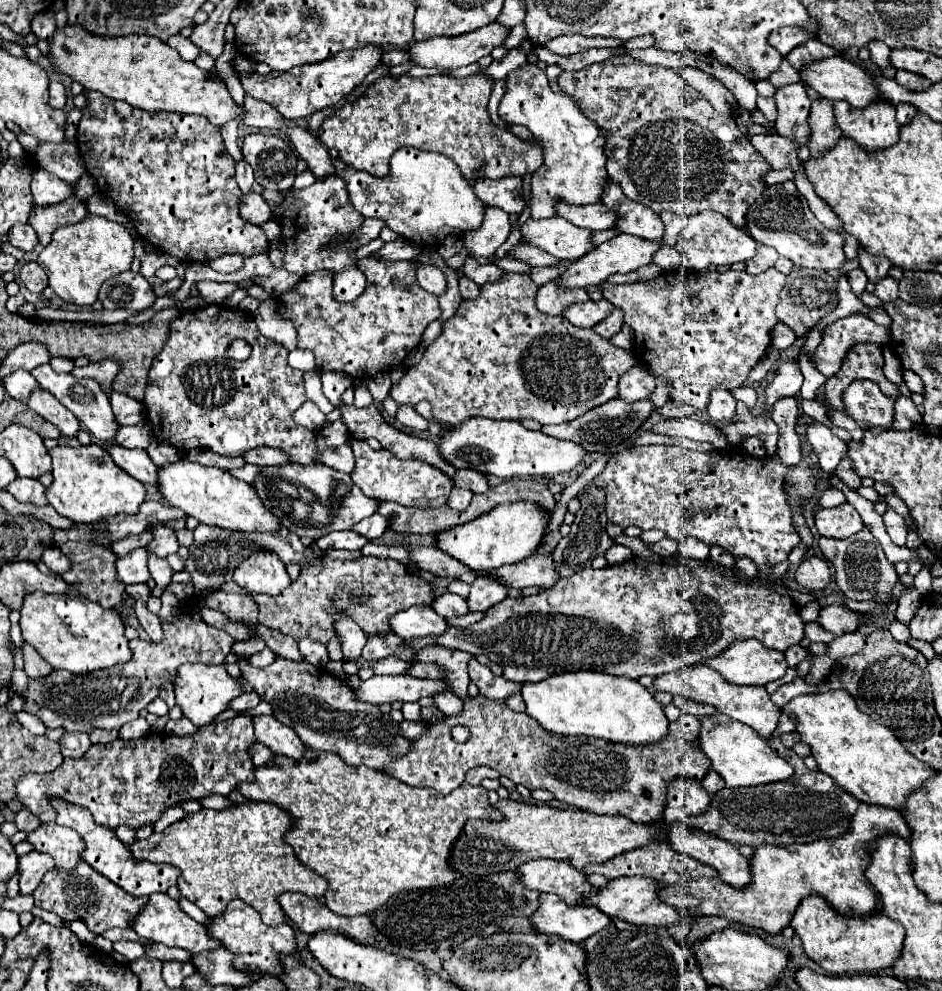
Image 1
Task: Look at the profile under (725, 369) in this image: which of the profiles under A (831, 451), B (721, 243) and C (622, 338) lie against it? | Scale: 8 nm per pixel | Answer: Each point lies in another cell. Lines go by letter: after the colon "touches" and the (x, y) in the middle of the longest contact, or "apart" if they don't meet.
A: apart
B: touches (692, 269)
C: touches (633, 334)

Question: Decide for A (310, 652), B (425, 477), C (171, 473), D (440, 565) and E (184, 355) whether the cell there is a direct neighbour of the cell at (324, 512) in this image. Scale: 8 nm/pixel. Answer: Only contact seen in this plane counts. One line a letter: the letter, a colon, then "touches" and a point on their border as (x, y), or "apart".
A: apart
B: touches (362, 490)
C: touches (265, 505)
D: apart
E: touches (301, 464)

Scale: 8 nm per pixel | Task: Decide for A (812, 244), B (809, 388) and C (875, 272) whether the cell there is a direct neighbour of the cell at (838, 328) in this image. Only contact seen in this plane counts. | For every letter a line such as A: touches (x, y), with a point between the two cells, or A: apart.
A: apart
B: touches (818, 370)
C: apart

